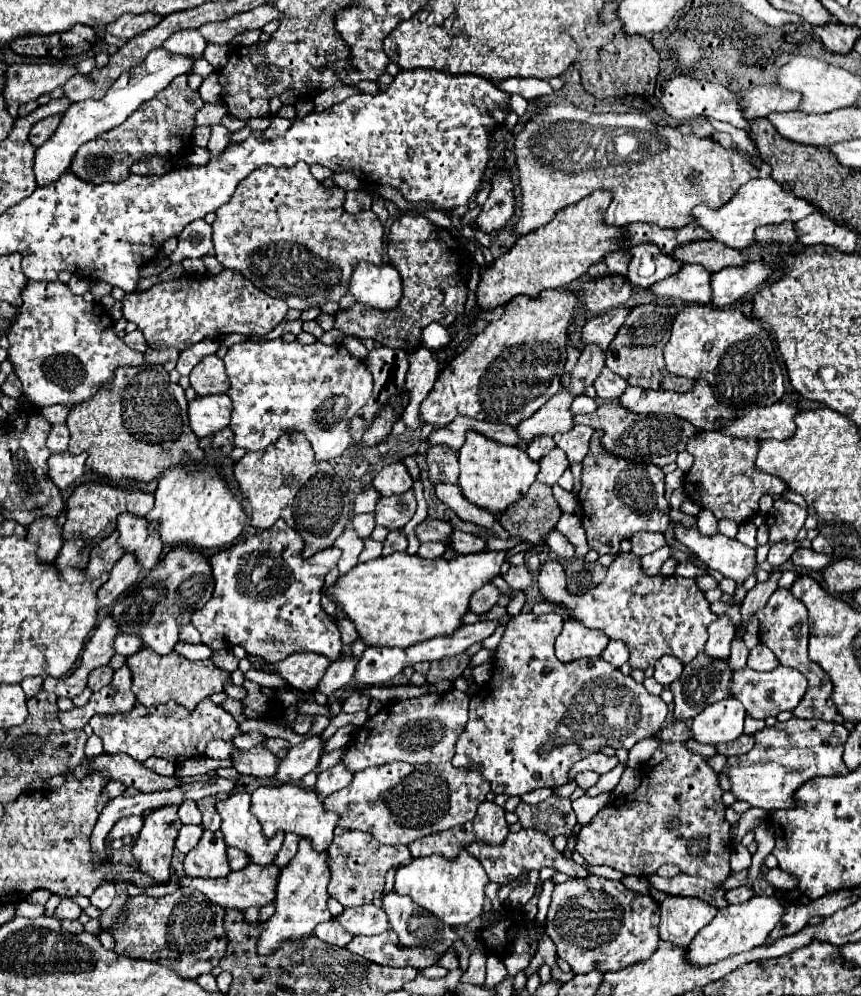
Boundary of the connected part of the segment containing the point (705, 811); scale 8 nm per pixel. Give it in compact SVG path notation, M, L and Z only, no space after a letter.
M682 721L670 723L666 729L658 731L656 737L664 741L662 747L640 767L642 783L640 787L624 797L614 799L608 807L600 809L596 817L584 825L578 833L576 851L592 865L608 865L624 875L644 877L656 873L658 867L672 863L678 865L682 873L704 877L712 883L722 883L730 877L730 823L724 819L726 805L722 803L722 789L718 785L718 775L708 769L704 757L690 753L684 747L686 739L692 739L690 729Z

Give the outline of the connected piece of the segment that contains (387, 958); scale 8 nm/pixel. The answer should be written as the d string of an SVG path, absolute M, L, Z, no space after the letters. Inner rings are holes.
M386 931L372 937L354 937L348 943L348 949L356 955L362 955L368 961L374 961L378 965L390 965L390 967L414 967L424 969L434 965L442 955L432 953L430 949L404 949L398 943L398 937L394 931Z

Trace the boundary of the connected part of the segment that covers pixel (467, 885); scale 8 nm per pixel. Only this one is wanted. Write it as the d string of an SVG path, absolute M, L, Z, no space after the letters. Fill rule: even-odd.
M460 851L454 861L442 855L428 855L412 859L408 865L396 869L396 893L412 897L416 905L428 909L432 915L440 917L446 925L466 925L480 917L484 911L484 887L488 885L488 875L484 873L480 861L468 851Z

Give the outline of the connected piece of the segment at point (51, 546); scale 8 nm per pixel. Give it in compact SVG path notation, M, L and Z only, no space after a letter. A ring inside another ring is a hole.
M64 513L60 517L44 517L37 519L28 528L27 533L34 534L33 537L38 538L38 559L44 563L54 563L54 559L58 557L58 551L62 549L62 525L64 525L66 517Z

